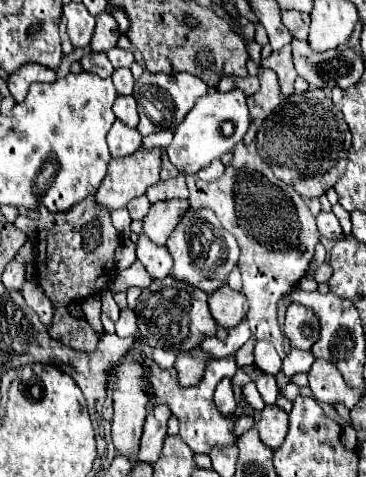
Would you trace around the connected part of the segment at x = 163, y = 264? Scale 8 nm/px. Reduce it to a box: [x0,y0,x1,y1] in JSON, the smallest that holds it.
[137,235,173,279]

